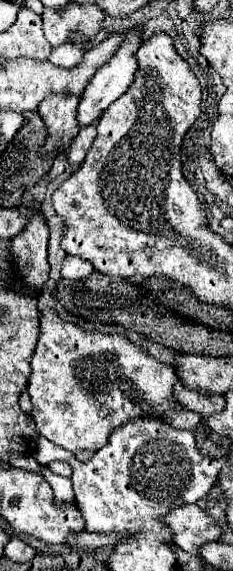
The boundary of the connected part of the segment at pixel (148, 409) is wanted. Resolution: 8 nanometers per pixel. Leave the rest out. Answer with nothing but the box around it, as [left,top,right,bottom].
[27,310,201,454]

